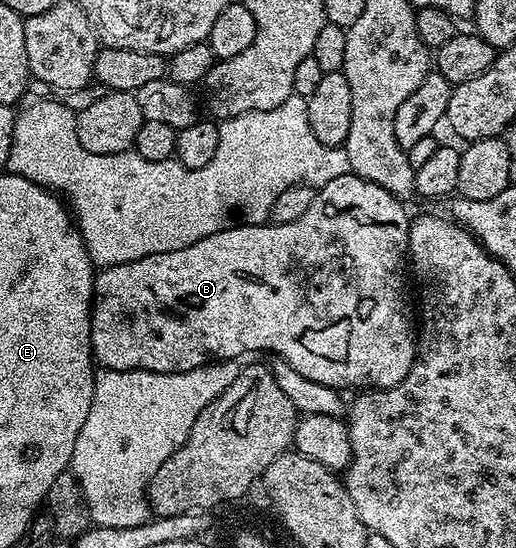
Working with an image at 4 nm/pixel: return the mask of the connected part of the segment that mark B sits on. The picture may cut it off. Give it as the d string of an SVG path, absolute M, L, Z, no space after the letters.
M347 174L340 178L332 178L323 188L317 189L314 193L312 206L296 222L287 224L243 224L235 223L233 228L225 228L216 234L208 234L208 238L200 238L200 242L192 242L192 246L184 246L180 250L168 250L164 254L148 254L148 258L136 258L136 262L124 262L123 264L112 264L109 268L103 268L96 276L96 299L92 305L92 315L90 318L90 346L94 353L94 359L103 369L120 370L121 372L131 372L133 368L148 370L149 372L187 372L196 370L200 366L219 360L238 360L245 352L270 352L274 356L284 358L292 366L292 370L300 370L304 378L312 378L312 382L320 382L329 388L347 390L346 388L358 387L358 390L377 390L380 388L395 388L408 374L408 370L414 365L414 354L416 351L416 324L410 321L410 308L406 305L406 284L402 281L402 267L405 269L408 264L408 234L410 233L411 217L406 216L406 208L399 197L392 195L384 186L376 186L376 182L368 182L364 178Z

